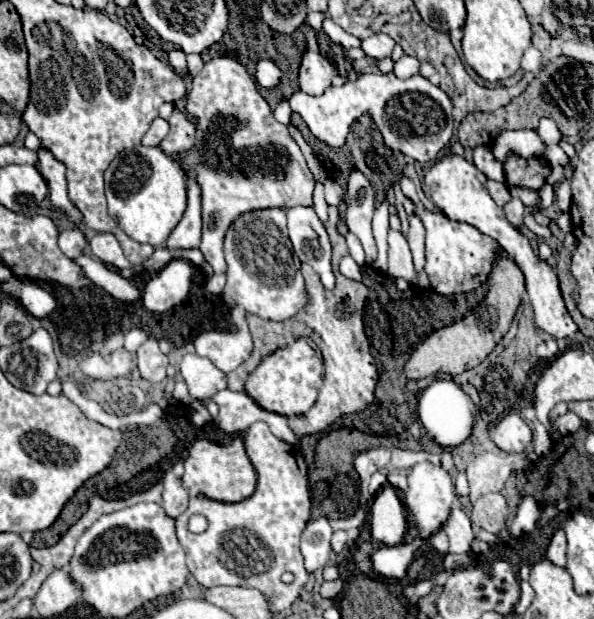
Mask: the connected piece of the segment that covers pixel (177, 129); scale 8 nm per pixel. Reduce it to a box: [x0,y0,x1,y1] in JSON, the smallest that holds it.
[160,109,196,157]

